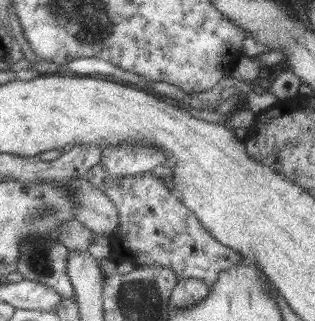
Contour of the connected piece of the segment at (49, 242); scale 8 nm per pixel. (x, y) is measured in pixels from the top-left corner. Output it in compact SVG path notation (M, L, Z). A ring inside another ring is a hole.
M32 237L26 239L26 241L20 245L20 257L18 257L16 271L22 275L22 279L46 284L48 287L54 288L63 299L72 298L74 300L74 290L67 274L68 257L70 257L70 251L64 244L60 243L56 237Z

